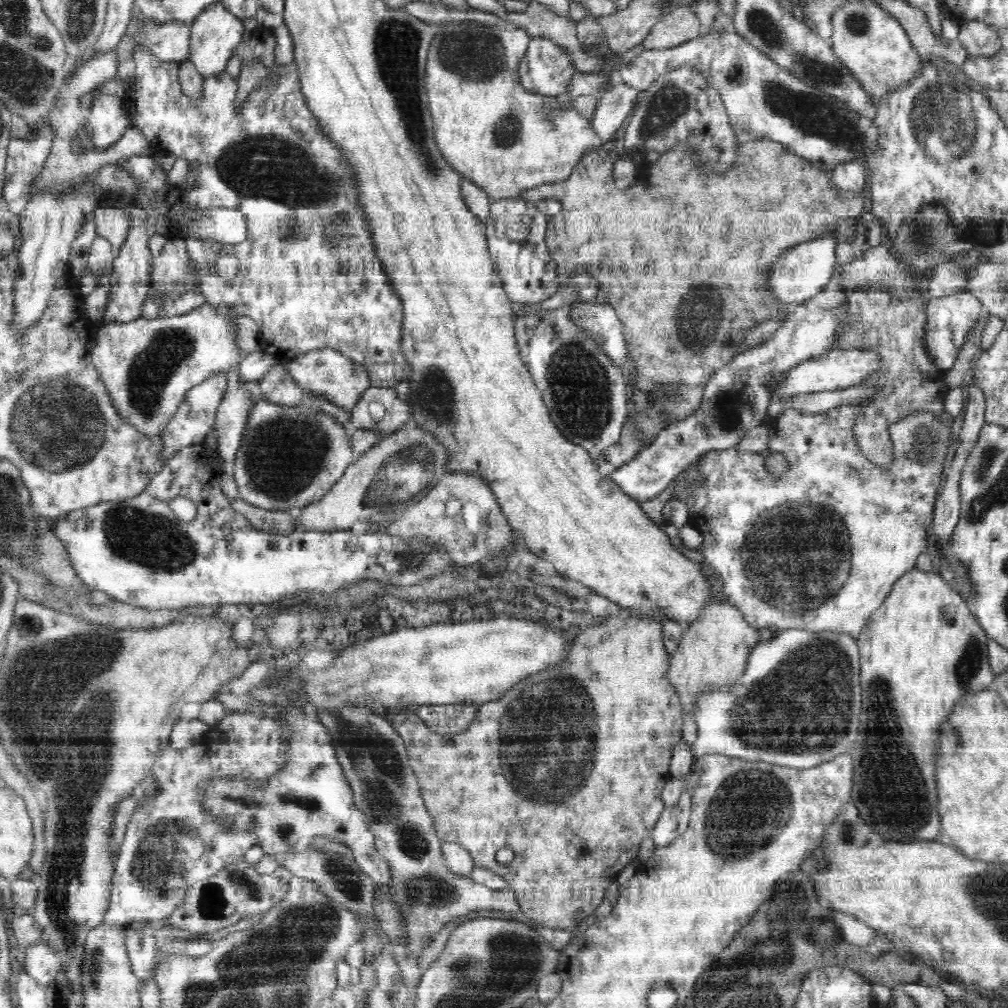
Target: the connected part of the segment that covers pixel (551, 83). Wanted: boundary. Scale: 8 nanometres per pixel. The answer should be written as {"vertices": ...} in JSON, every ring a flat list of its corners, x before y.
{"vertices":[[534,37,529,42,528,50,519,64,519,79,528,92,542,96,558,96,567,92,570,80,577,74,577,66,572,63,570,55,548,38]]}

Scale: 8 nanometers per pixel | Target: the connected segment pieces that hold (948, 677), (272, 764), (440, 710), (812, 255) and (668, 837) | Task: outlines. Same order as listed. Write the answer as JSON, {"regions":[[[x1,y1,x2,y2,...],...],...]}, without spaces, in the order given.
{"regions":[[[912,568,894,582,890,594,870,616,856,641,861,664,862,724,858,738,850,748,854,762,851,802,858,808,862,821,880,832,884,840,902,844,918,840,938,841,942,827,936,766,932,764,938,752,938,738,942,734,940,728,962,696,994,688,995,674,990,668,987,634,958,590,939,574]],[[254,713,226,714,222,720,211,727,204,735,205,754,196,754,197,745,188,749,166,748,151,769,156,783,156,796,150,800,143,797,135,806,135,812,128,822,128,828,115,860,115,872,108,910,103,922,108,926,124,927,135,922,164,920,178,906,182,906,185,893,197,882,204,882,210,876,216,876,228,864,240,862,253,846,259,846,258,837,246,832,231,832,231,824,224,818,213,818,205,812,202,802,207,796,207,789,215,779,232,781,252,781,266,783,271,780,287,762,289,752,288,738,290,727,272,717,260,717]],[[420,704,413,709,432,731,444,738,468,728,478,712,476,705,463,704]],[[832,233,801,242,800,244,787,248,770,268,768,286,770,295,774,295,780,303,790,307,798,306,810,298,817,296,835,276,836,239]],[[686,790,680,796,676,806,665,808,655,828,651,832,656,846,666,846,683,832,686,832,691,820,691,798]]]}

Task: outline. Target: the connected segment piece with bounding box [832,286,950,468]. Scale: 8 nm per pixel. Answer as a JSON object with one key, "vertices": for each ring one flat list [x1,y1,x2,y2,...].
{"vertices":[[860,286,846,295,846,313,847,325,840,336,836,336,832,342,832,350,850,350,850,348,873,349,881,356,881,365,872,371,870,376,866,377,861,384,877,386,876,396,869,398,868,402,860,402,858,406,858,415,855,418,853,426,853,438,857,440,858,448,864,453,864,456,880,468,890,466,895,457,893,440,889,433,889,427,892,424,900,422,921,411,932,413,936,418,945,416,944,398,950,388,946,386,943,373,930,360,930,355,926,350,925,326,927,321,927,298,925,289,923,296,912,296,908,300,901,300,896,296,889,296,889,292,883,286]]}

